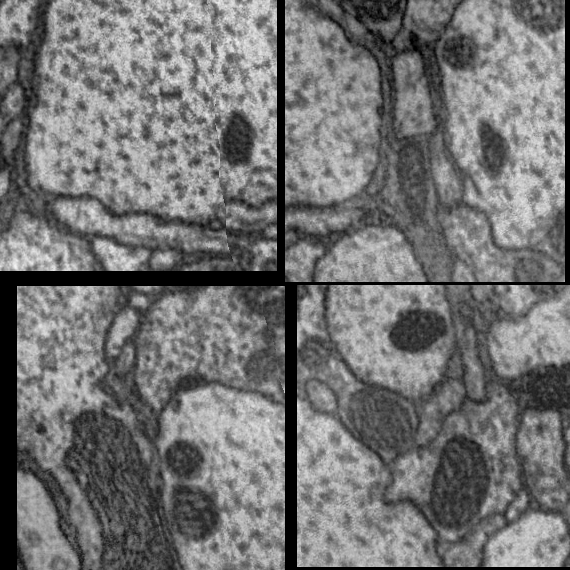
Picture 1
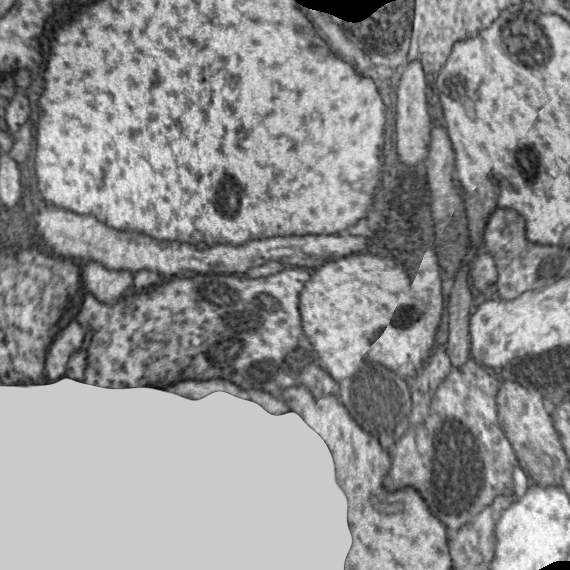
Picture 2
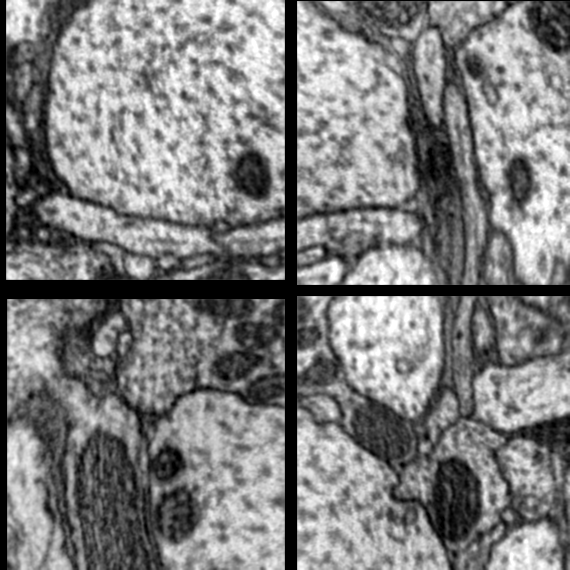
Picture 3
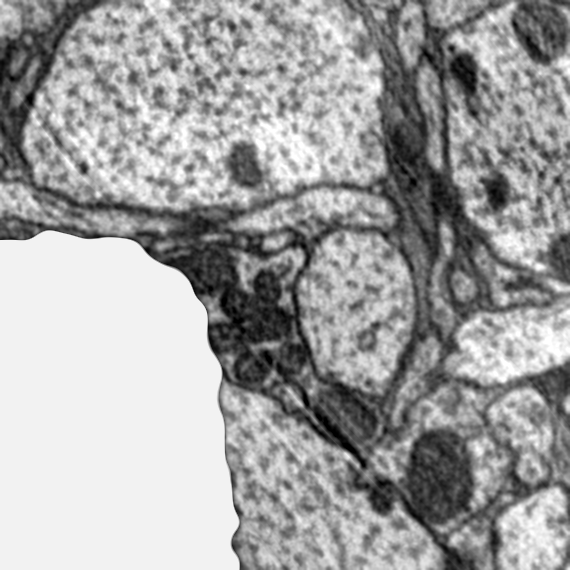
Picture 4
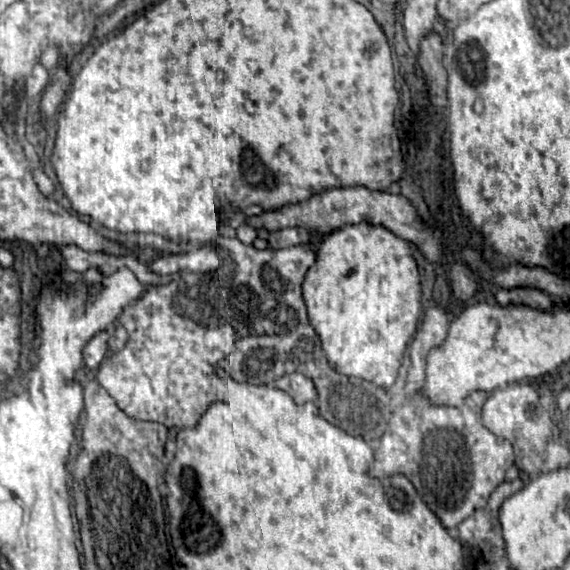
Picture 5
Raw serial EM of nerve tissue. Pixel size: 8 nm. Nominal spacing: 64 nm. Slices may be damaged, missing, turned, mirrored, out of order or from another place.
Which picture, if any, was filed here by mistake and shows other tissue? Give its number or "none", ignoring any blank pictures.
none

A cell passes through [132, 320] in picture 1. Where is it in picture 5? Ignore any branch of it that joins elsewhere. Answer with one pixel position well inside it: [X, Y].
[96, 351]

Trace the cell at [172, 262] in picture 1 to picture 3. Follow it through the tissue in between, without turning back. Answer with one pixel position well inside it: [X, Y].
[168, 263]

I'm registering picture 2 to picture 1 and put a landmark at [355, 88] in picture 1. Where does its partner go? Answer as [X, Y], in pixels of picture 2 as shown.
[354, 130]

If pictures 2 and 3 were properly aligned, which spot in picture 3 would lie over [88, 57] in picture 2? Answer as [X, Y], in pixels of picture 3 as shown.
[89, 31]

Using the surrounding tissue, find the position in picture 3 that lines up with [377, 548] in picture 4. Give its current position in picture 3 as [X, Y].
[410, 556]

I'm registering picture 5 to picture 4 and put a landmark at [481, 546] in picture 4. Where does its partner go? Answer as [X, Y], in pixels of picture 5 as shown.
[483, 541]

